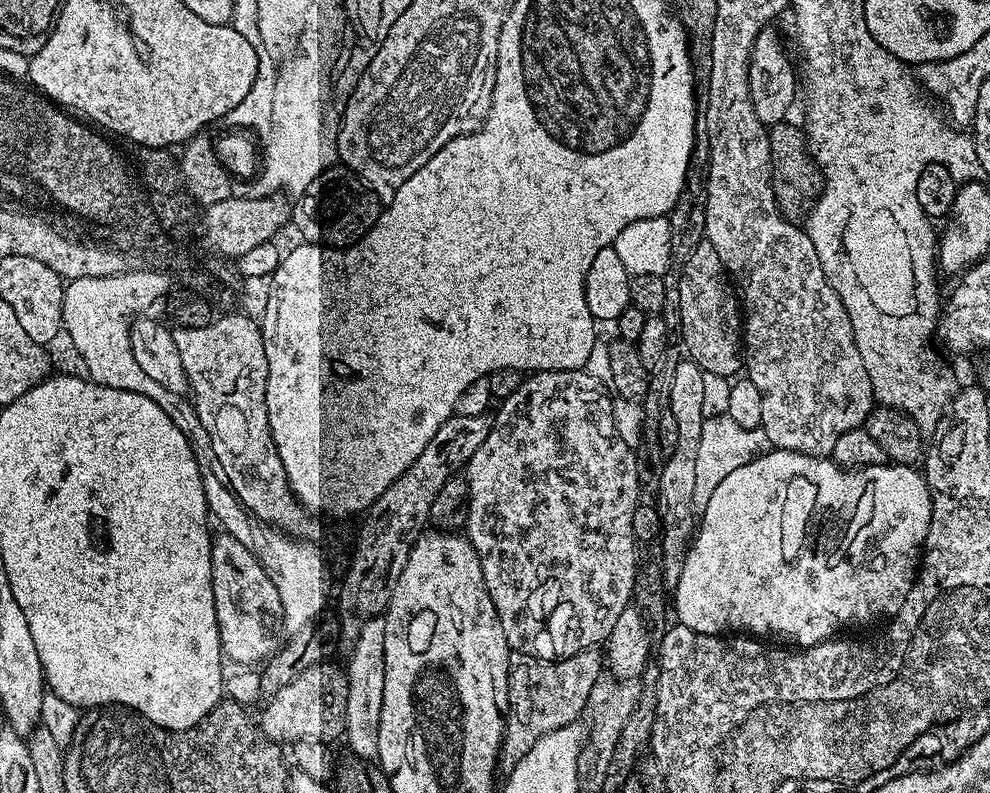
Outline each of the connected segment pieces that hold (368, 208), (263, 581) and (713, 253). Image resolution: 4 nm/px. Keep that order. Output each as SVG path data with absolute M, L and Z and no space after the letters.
M343 166L327 168L297 200L292 204L291 223L300 227L305 241L325 246L355 244L374 226L382 211L381 201Z
M221 531L212 537L210 578L214 586L214 610L218 618L220 651L238 666L259 665L273 651L272 631L278 628L280 599L270 574L262 570L258 558L229 532Z
M705 242L690 254L686 266L680 271L678 302L680 332L688 347L687 355L704 372L735 377L739 373L736 371L742 368L742 304L714 246Z

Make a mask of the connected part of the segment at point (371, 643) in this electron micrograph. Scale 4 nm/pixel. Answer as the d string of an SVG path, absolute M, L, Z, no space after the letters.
M382 616L368 619L359 630L351 645L352 654L349 664L345 667L347 678L346 718L344 719L344 739L346 738L349 751L364 759L373 759L377 752L378 721L381 717L383 687L385 686L385 620Z

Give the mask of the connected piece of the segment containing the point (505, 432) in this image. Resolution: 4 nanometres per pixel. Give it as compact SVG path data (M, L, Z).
M558 370L557 372L533 372L504 400L500 413L495 413L490 434L486 434L486 442L474 450L466 465L468 482L468 523L466 535L468 541L480 559L482 578L486 582L486 590L494 602L494 610L498 610L498 622L502 622L502 630L508 632L508 588L536 588L532 580L556 580L556 584L548 584L552 588L552 620L544 624L548 632L552 632L556 643L550 649L556 658L573 656L587 648L603 645L614 630L614 622L618 622L618 614L633 603L634 578L636 577L636 539L634 538L634 510L641 503L640 472L636 469L637 453L626 442L622 442L622 434L618 434L618 426L614 426L614 410L612 409L613 393L598 378L594 378L586 370Z

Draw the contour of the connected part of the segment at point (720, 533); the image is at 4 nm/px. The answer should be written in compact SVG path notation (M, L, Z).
M769 450L764 455L746 462L746 466L738 466L738 470L726 474L726 478L718 482L714 494L710 494L710 502L706 502L699 517L695 539L685 554L681 578L674 589L675 619L690 630L711 636L747 634L752 638L768 638L771 632L777 632L780 636L789 636L790 639L804 644L800 646L811 646L821 644L823 640L833 639L839 633L836 632L839 628L848 628L851 624L868 624L871 620L882 619L883 616L896 616L898 610L902 610L902 602L906 602L906 594L910 594L916 582L926 534L930 530L931 513L932 495L923 475L915 467L889 462L849 470L840 467L831 458Z

